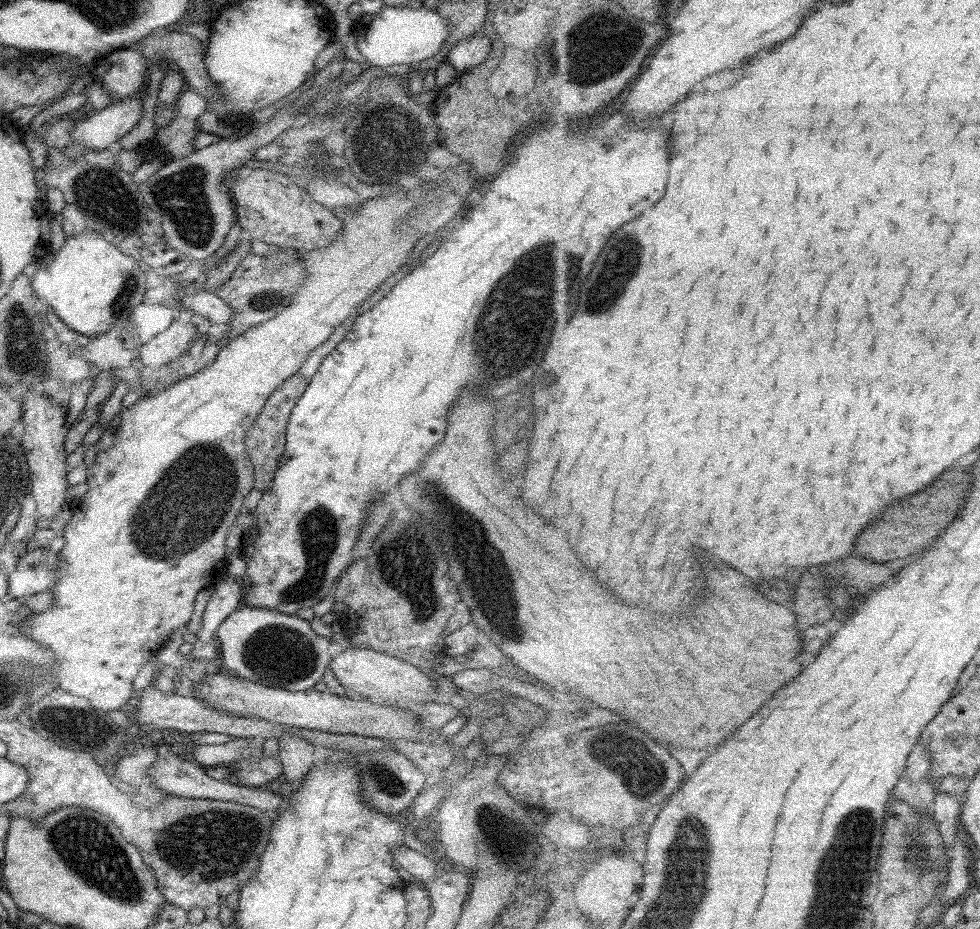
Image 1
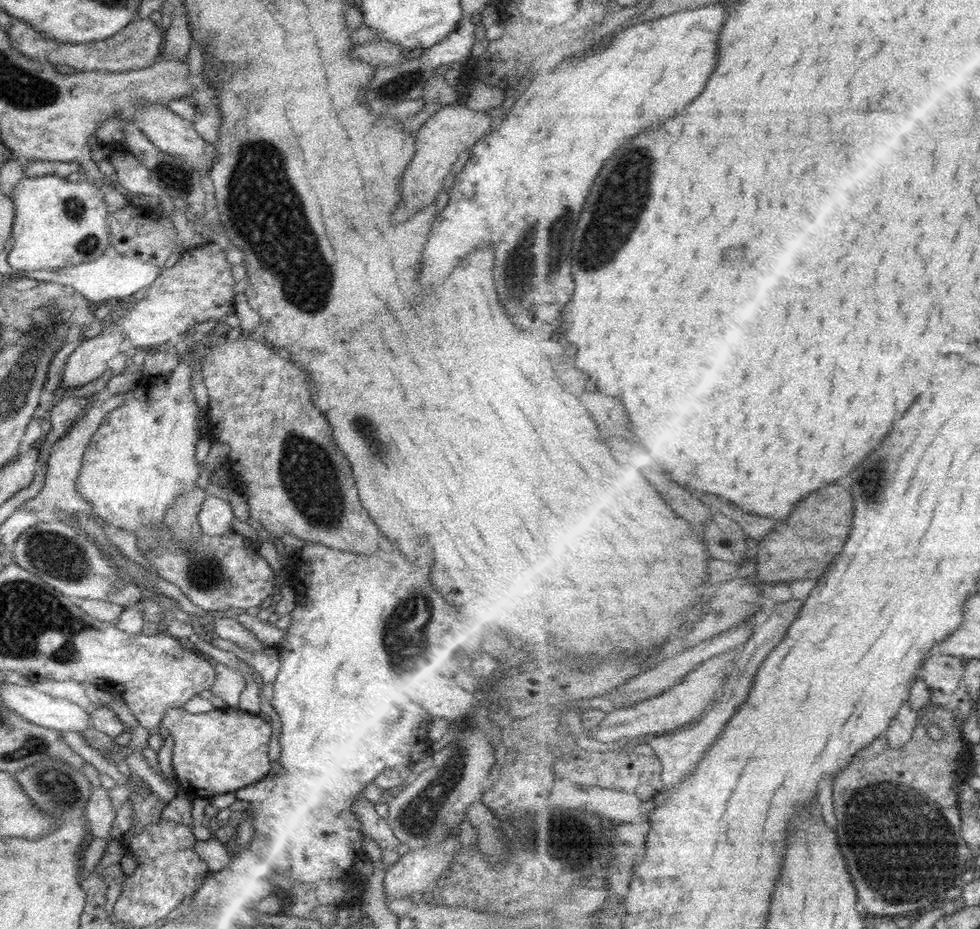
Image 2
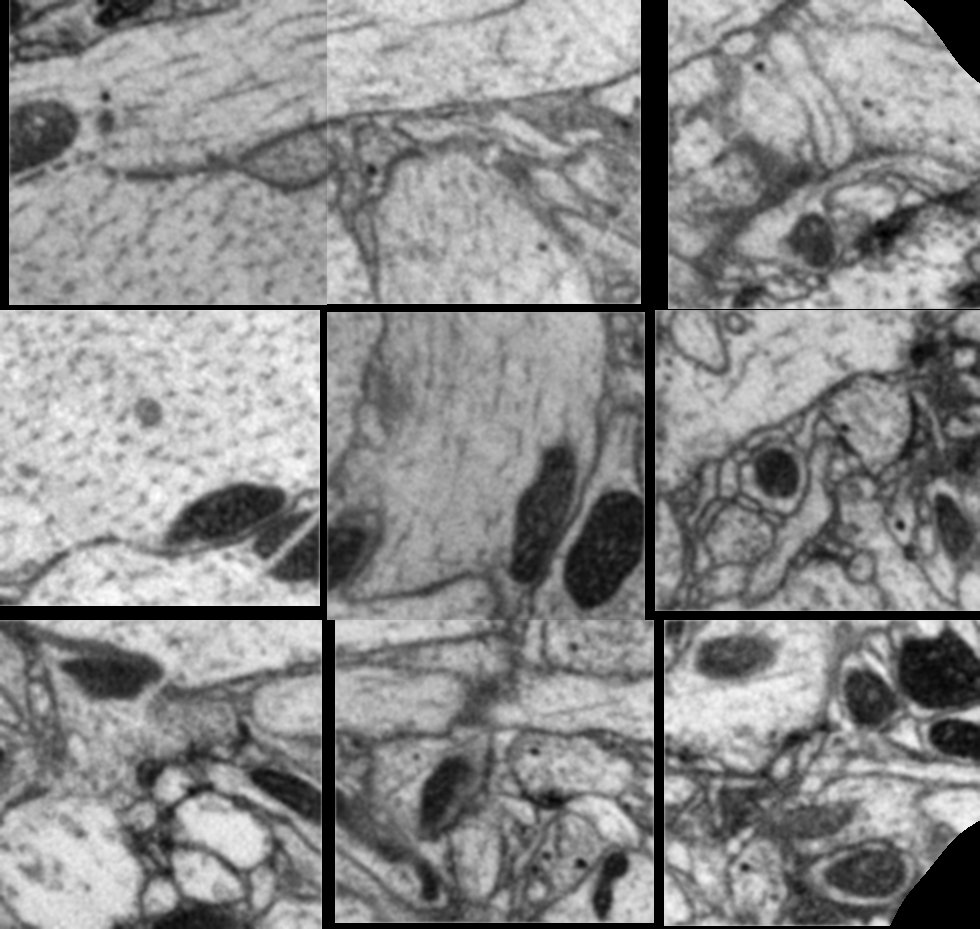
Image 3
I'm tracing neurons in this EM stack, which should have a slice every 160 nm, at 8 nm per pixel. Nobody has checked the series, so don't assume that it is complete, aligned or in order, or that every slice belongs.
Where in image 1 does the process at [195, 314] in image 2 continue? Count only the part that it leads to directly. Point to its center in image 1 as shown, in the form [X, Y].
[255, 295]

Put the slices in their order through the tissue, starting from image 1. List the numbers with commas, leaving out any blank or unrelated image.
1, 3, 2

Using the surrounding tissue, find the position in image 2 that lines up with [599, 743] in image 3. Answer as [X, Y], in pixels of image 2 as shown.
[195, 330]

